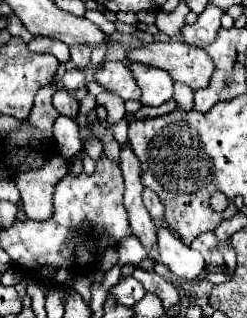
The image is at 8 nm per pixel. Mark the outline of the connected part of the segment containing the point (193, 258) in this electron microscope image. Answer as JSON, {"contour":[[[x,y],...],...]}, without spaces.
{"contour":[[[160,227],[156,235],[158,235],[158,247],[160,247],[160,261],[176,277],[194,279],[202,273],[204,269],[202,255],[190,249],[188,245],[184,245],[182,239],[170,227]]]}

